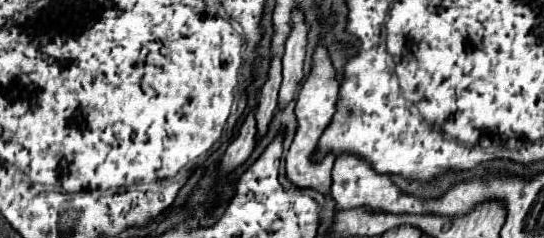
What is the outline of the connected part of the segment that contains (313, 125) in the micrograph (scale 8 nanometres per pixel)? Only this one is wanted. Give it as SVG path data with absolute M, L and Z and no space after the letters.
M317 48L313 56L313 70L307 82L301 86L295 114L299 120L299 128L295 134L295 140L287 152L287 178L299 186L299 188L315 188L319 192L329 192L331 186L331 168L333 168L333 154L327 152L319 162L313 160L313 154L317 152L317 144L321 134L327 130L331 124L335 110L337 110L337 92L339 92L339 82L335 80L335 70L331 66L331 60L327 58L325 48Z

